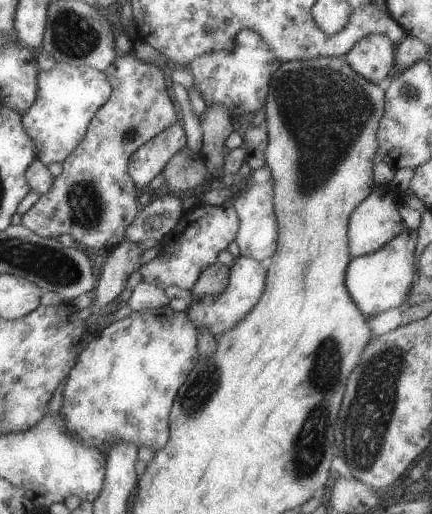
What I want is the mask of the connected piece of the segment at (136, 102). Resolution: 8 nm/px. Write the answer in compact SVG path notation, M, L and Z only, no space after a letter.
M132 52L118 56L105 72L113 86L111 99L96 113L86 138L62 164L63 171L55 178L52 190L40 196L38 202L22 215L22 224L43 237L58 238L62 234L69 234L80 246L88 246L98 252L111 251L122 243L126 239L126 231L142 209L136 196L138 186L129 173L132 155L178 122L178 110L170 98L166 76L160 68L140 62Z

